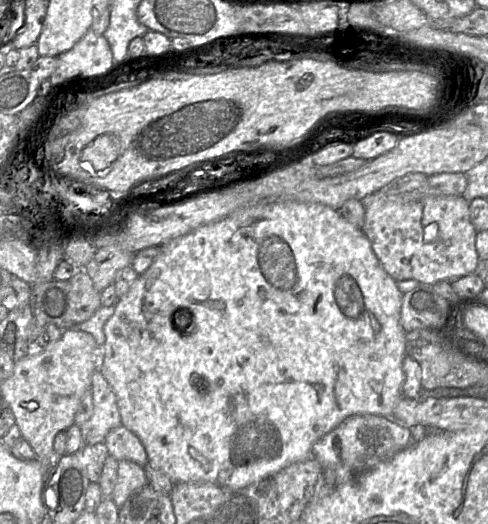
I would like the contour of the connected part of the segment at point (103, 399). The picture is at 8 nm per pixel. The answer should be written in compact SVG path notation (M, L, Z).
M99 369L92 375L93 414L82 426L83 445L104 442L107 434L122 425L116 396Z

